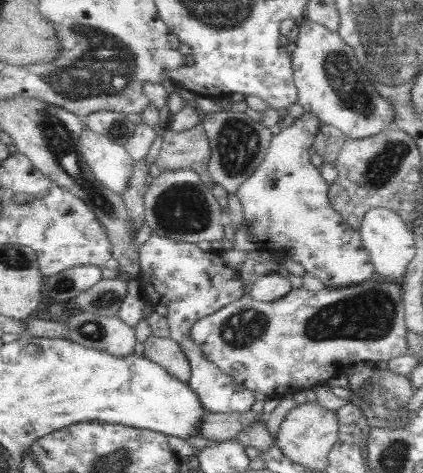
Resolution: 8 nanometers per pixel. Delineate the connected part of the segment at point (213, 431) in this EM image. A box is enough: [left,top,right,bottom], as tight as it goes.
[199,410,262,441]

